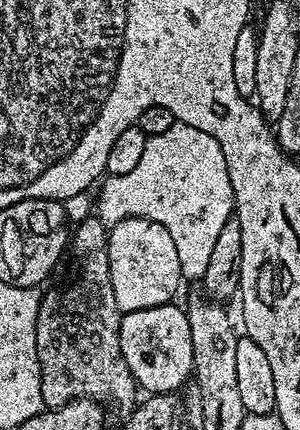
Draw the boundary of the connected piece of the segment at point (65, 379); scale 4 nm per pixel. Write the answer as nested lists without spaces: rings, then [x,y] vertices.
[[[96,216],[76,223],[71,234],[71,254],[77,261],[77,279],[66,284],[62,290],[45,290],[39,304],[39,316],[35,328],[35,340],[41,365],[41,391],[45,406],[52,408],[67,404],[72,398],[91,398],[106,400],[110,398],[126,408],[134,405],[133,397],[139,394],[139,387],[133,381],[133,373],[123,360],[119,348],[119,324],[121,310],[116,306],[115,293],[111,284],[111,272],[108,264],[109,230],[104,222]]]

